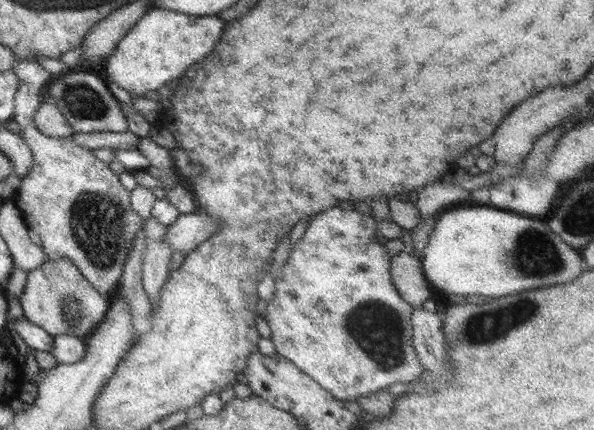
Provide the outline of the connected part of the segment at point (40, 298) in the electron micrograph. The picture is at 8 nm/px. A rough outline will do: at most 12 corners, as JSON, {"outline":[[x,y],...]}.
{"outline":[[63,256],[30,270],[24,316],[53,337],[87,337],[111,297]]}

